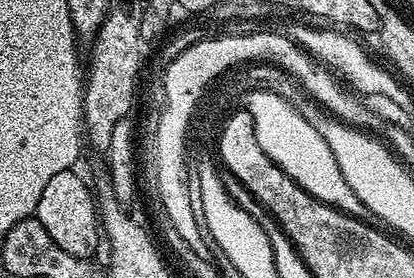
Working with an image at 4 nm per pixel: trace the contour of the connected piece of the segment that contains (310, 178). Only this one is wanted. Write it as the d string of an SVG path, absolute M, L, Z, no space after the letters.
M252 90L243 96L242 102L244 110L253 116L253 130L256 134L256 140L260 144L260 148L274 162L276 162L297 184L316 197L320 201L324 201L328 205L332 205L346 215L352 216L355 220L376 226L381 223L379 218L372 214L372 210L356 197L348 182L344 179L344 174L340 172L340 166L337 165L337 153L330 148L329 139L317 133L316 128L310 122L303 118L301 111L294 107L285 99L286 96L281 93L270 91Z

